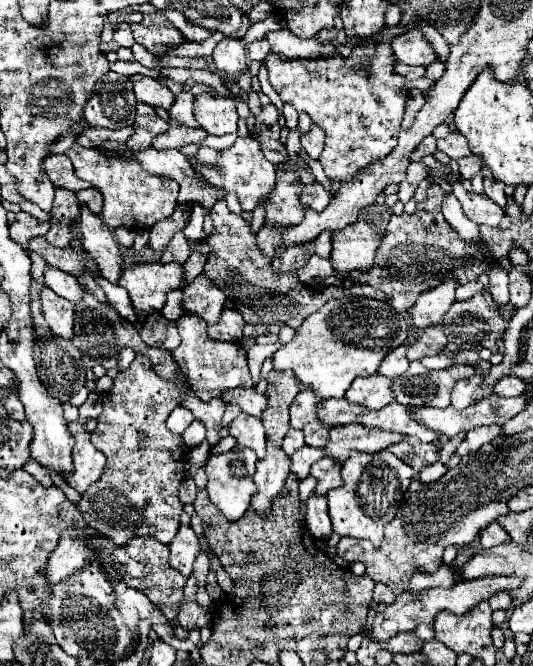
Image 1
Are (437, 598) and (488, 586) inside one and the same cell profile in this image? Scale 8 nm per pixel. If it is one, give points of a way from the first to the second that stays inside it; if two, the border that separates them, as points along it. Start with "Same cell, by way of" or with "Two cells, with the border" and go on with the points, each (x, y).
Same cell, by way of (463, 599)

